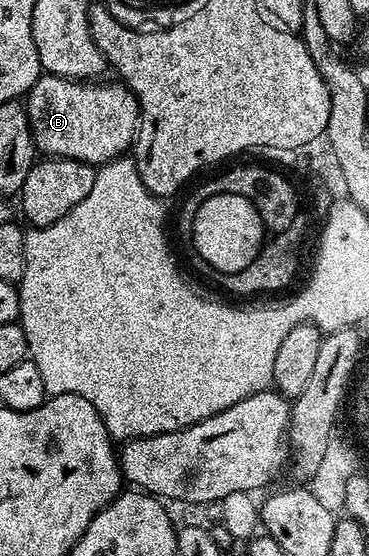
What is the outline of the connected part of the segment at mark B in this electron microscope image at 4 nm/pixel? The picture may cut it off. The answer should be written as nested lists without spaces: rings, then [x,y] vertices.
[[[51,73],[38,78],[24,98],[34,147],[39,154],[67,157],[101,167],[123,156],[136,140],[140,120],[138,100],[121,83],[101,85],[98,79],[69,81]]]

